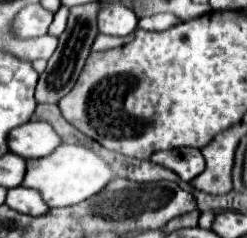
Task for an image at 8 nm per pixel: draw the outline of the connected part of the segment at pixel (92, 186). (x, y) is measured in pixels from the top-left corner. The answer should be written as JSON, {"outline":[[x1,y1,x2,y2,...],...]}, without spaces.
{"outline":[[60,145,52,155,40,157,40,159,28,159,26,161,26,175,22,181,22,187,30,187,40,191,44,203,52,207,68,207,76,205,108,185,112,179,110,167,88,147,82,145]]}

